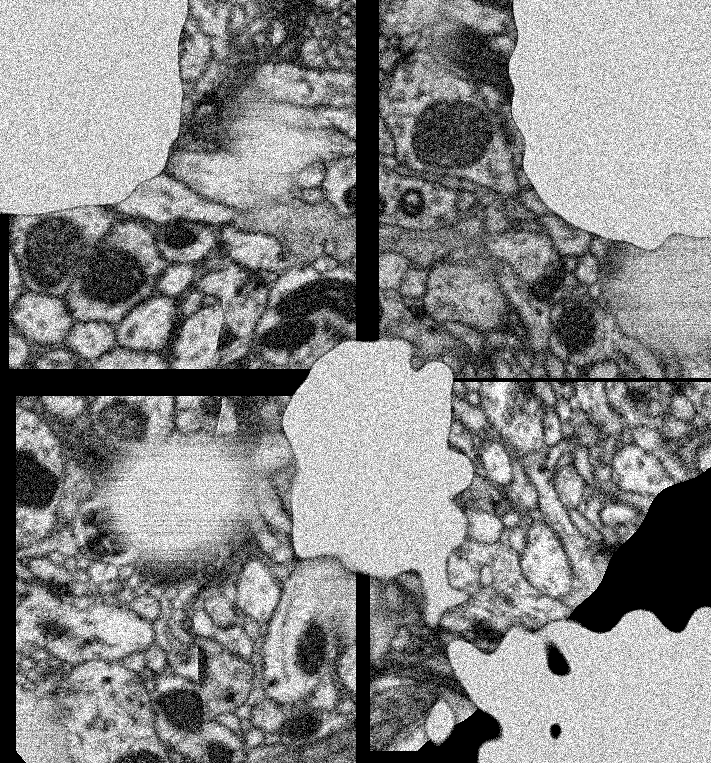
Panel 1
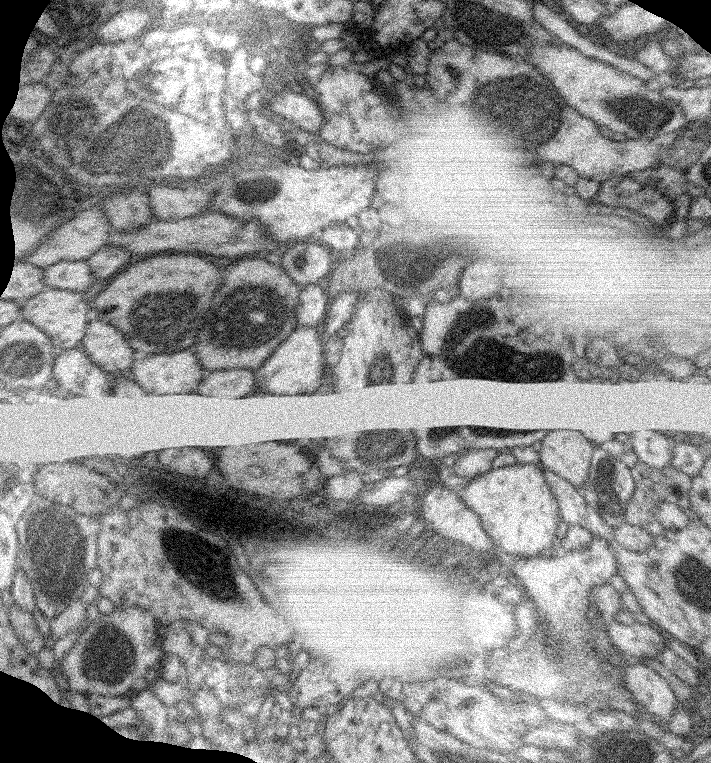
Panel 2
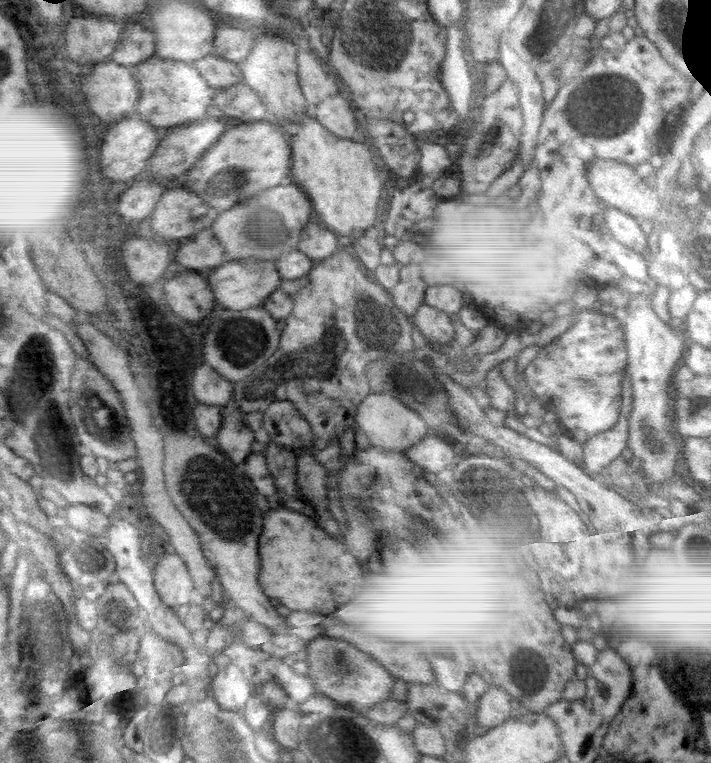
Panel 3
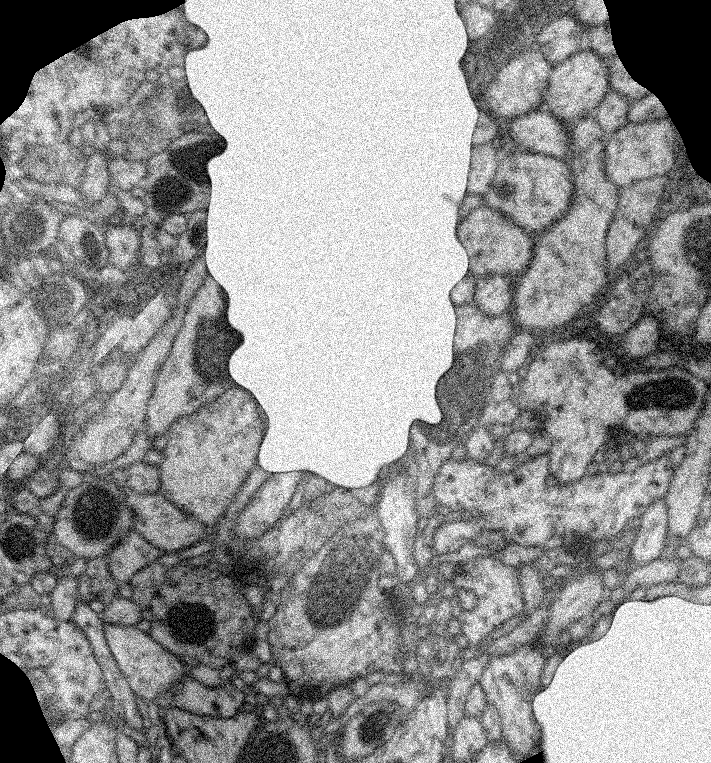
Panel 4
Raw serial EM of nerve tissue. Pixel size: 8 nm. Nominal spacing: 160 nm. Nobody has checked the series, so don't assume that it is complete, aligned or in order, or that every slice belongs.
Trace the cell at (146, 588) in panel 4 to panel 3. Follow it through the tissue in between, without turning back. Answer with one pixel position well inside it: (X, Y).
(453, 662)

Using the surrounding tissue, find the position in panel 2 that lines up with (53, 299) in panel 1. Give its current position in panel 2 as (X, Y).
(180, 363)

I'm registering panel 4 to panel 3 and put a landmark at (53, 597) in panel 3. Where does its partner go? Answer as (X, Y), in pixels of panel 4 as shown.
(45, 241)

